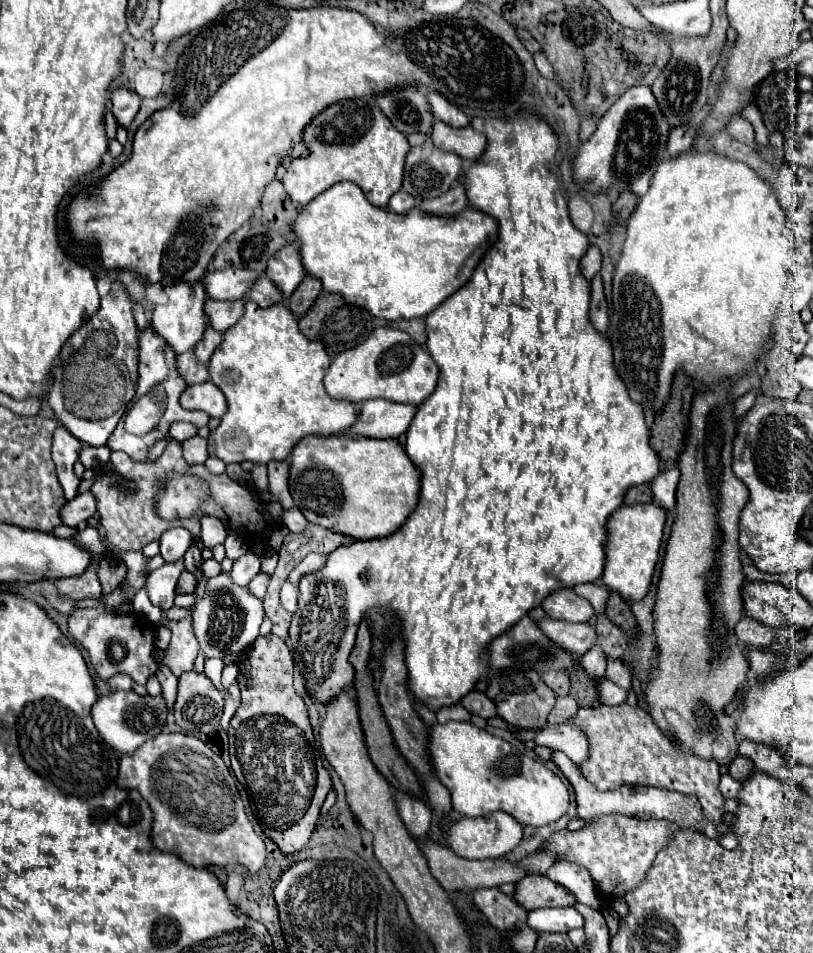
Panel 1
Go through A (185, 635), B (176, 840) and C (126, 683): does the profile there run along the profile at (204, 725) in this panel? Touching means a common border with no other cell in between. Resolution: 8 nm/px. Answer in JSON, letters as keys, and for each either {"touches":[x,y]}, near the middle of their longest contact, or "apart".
{"A":{"touches":[185,671]},"B":{"touches":[193,735]},"C":"apart"}

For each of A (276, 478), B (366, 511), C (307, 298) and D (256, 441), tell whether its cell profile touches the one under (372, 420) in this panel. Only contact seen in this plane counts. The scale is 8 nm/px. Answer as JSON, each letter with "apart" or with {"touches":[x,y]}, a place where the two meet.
{"A":"apart","B":{"touches":[369,437]},"C":"apart","D":{"touches":[356,417]}}

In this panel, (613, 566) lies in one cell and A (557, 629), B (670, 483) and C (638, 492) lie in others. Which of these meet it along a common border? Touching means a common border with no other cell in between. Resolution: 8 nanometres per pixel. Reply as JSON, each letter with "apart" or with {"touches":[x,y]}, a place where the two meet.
{"A":"apart","B":{"touches":[659,506]},"C":{"touches":[638,503]}}

